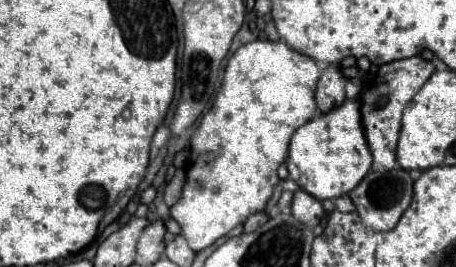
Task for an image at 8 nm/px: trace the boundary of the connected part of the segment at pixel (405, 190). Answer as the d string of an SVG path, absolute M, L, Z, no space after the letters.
M395 169L391 175L385 177L377 177L377 173L369 173L365 175L365 179L349 193L357 215L361 219L361 223L373 231L391 231L397 221L401 219L403 211L409 207L411 197L413 197L413 181L409 179L407 171L403 169Z

